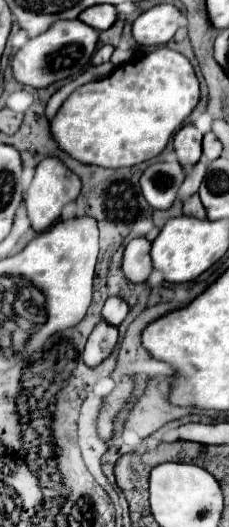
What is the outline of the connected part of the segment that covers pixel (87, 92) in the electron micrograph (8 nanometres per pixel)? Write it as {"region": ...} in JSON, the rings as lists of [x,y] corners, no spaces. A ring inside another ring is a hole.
{"region":[[[168,47],[154,49],[152,53],[140,57],[136,63],[128,63],[118,67],[110,77],[86,83],[78,87],[58,109],[54,119],[50,121],[50,135],[60,147],[60,151],[68,153],[76,161],[84,165],[98,165],[106,169],[132,167],[144,161],[154,159],[164,151],[174,131],[182,127],[186,117],[198,105],[200,89],[198,79],[190,61]]]}

